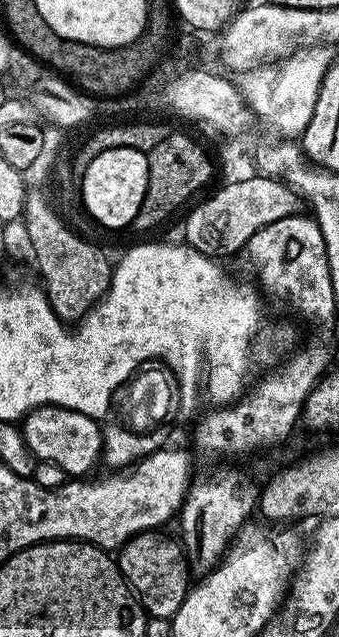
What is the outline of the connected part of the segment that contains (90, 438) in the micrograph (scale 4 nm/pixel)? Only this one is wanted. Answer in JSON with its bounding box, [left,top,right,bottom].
[20,406,102,476]

